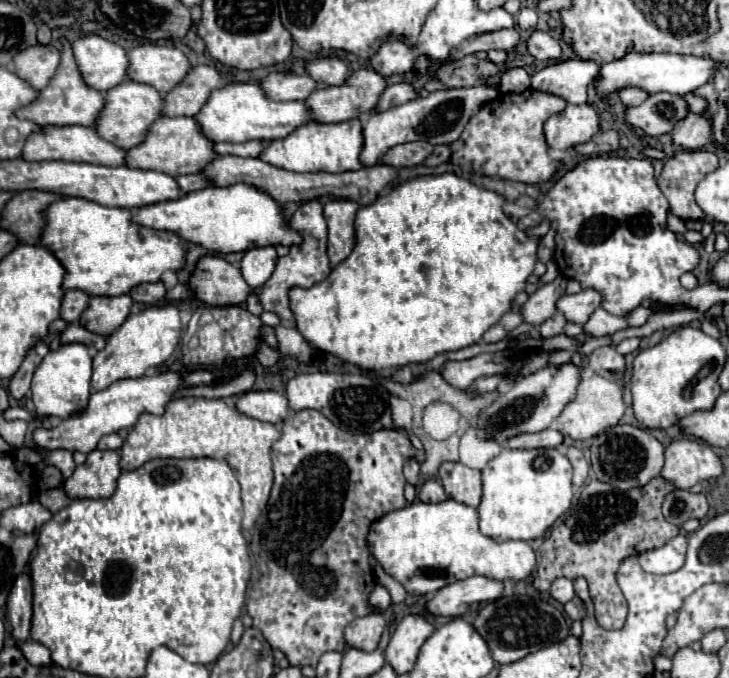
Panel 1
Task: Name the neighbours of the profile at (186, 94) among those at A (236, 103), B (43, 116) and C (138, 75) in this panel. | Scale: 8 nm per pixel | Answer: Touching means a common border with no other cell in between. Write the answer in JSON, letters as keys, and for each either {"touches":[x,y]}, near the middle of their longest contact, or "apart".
{"A":{"touches":[210,96]},"B":"apart","C":{"touches":[181,81]}}

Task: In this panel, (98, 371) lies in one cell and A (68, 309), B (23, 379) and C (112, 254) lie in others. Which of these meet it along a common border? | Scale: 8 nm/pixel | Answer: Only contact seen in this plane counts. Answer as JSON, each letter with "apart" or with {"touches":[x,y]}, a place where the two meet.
{"A":"apart","B":"apart","C":"apart"}

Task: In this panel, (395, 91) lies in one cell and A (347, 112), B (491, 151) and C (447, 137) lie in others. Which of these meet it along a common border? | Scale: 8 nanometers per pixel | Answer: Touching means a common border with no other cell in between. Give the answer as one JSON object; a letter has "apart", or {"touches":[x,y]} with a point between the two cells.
{"A":{"touches":[378,100]},"B":"apart","C":{"touches":[395,105]}}

